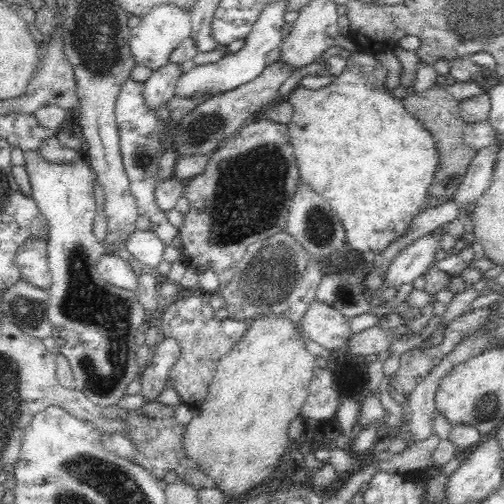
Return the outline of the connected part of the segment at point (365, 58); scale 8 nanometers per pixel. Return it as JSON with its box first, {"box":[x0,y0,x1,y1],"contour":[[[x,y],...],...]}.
{"box":[288,48,440,254],"contour":[[[355,48],[343,71],[324,88],[296,87],[288,95],[294,116],[288,122],[293,150],[302,183],[320,192],[345,227],[347,244],[354,250],[382,254],[412,228],[418,214],[428,208],[428,194],[440,170],[440,151],[430,131],[414,118],[402,102],[386,87],[386,67],[374,57],[374,51]]]}

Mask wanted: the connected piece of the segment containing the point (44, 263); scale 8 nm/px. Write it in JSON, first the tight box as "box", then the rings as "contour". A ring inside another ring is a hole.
{"box":[15,236,51,289],"contour":[[[28,236],[16,251],[15,263],[20,269],[21,279],[42,288],[50,289],[51,273],[47,259],[47,241],[37,236]]]}

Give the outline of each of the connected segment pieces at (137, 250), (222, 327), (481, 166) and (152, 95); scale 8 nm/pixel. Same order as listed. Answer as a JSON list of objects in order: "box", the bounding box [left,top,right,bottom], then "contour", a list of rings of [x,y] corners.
[{"box":[125,230,165,271],"contour":[[[136,230],[125,240],[126,248],[130,254],[144,266],[156,271],[156,268],[164,260],[162,258],[165,244],[152,230]]]},{"box":[160,292,246,403],"contour":[[[203,292],[180,295],[160,310],[160,327],[165,336],[171,336],[180,343],[181,355],[169,372],[169,386],[180,394],[183,403],[201,403],[207,397],[210,381],[214,378],[220,358],[226,356],[236,342],[244,336],[246,322],[235,318],[217,320],[202,314]]]},{"box":[454,140,499,208],"contour":[[[495,140],[490,143],[488,148],[477,152],[476,158],[472,160],[472,166],[468,168],[468,172],[460,184],[460,188],[454,194],[459,208],[464,208],[471,202],[475,205],[481,200],[480,196],[492,181],[493,165],[498,150],[499,146]]]},{"box":[143,61,183,109],"contour":[[[168,61],[164,66],[152,71],[152,75],[144,81],[143,97],[145,102],[151,108],[158,109],[160,104],[168,102],[174,95],[177,89],[179,78],[183,76],[182,63]]]}]

